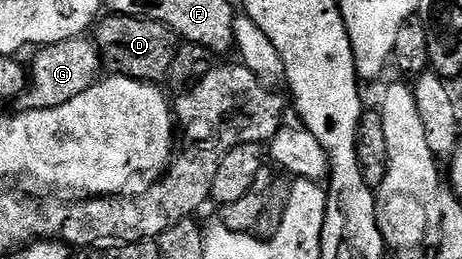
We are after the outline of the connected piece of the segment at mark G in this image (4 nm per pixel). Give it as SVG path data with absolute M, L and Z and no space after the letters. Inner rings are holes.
M83 35L71 37L56 45L44 45L36 53L39 54L32 59L31 65L29 61L29 84L21 97L22 108L27 111L61 107L61 103L69 103L69 99L77 99L81 91L85 91L100 80L99 69L104 68L98 45L94 40Z

